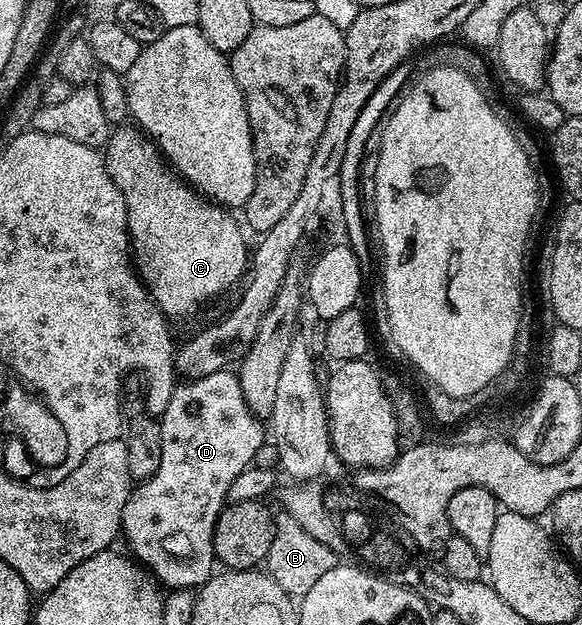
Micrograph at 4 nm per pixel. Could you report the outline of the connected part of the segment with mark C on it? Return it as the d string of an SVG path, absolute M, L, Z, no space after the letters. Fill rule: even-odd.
M134 125L111 130L104 158L116 189L124 197L133 266L163 315L190 315L247 274L248 243L246 247L243 224L175 174L149 135Z

